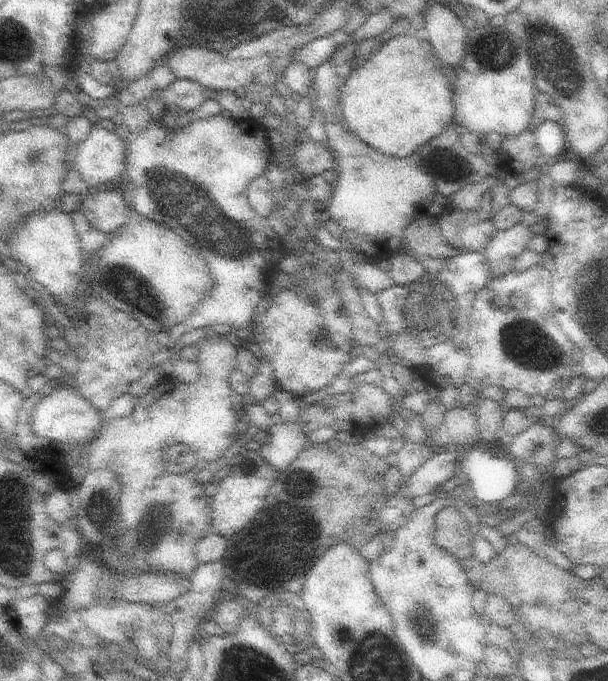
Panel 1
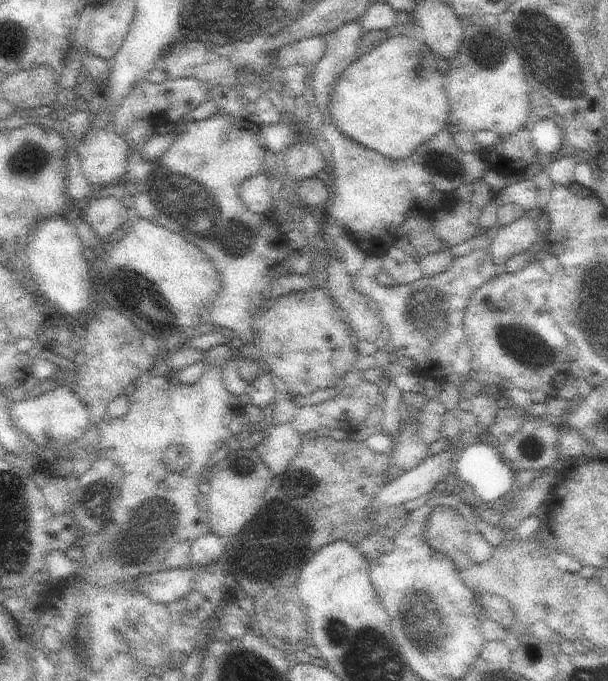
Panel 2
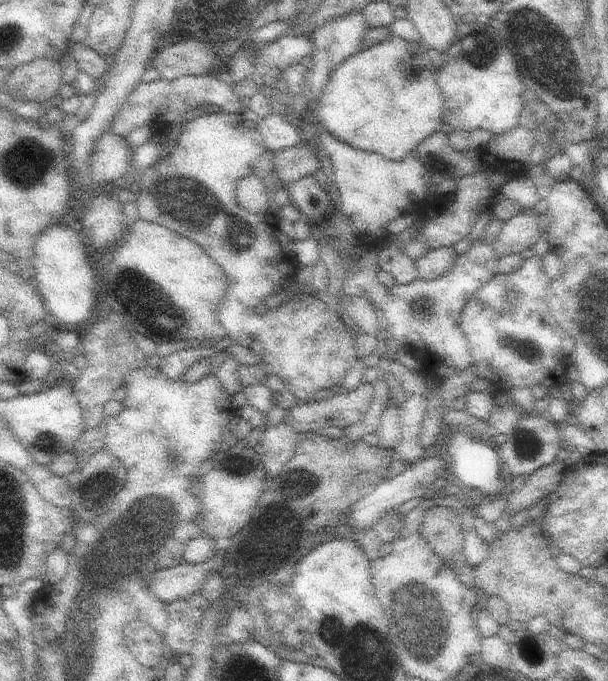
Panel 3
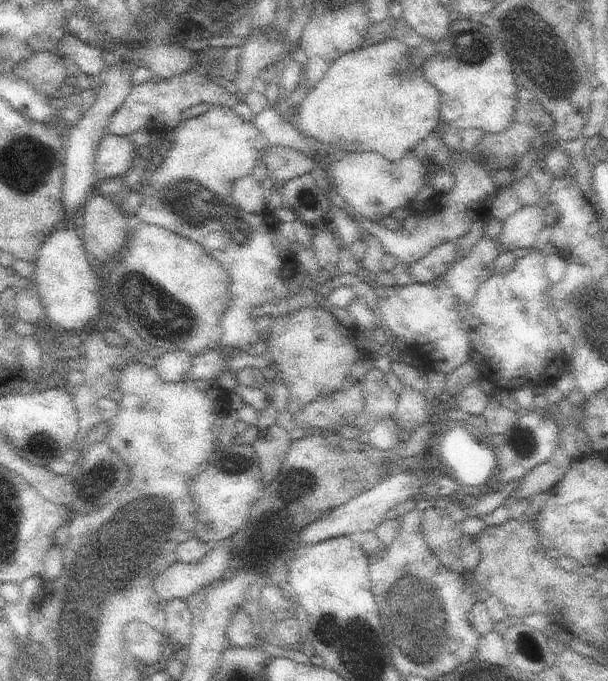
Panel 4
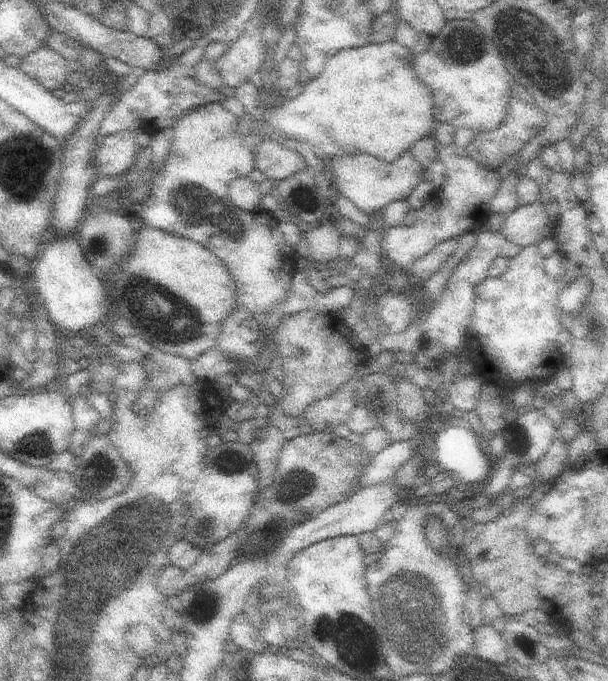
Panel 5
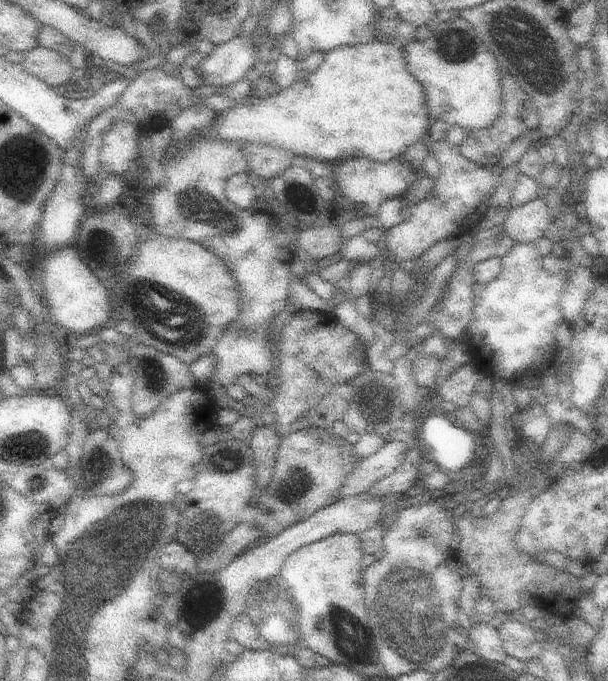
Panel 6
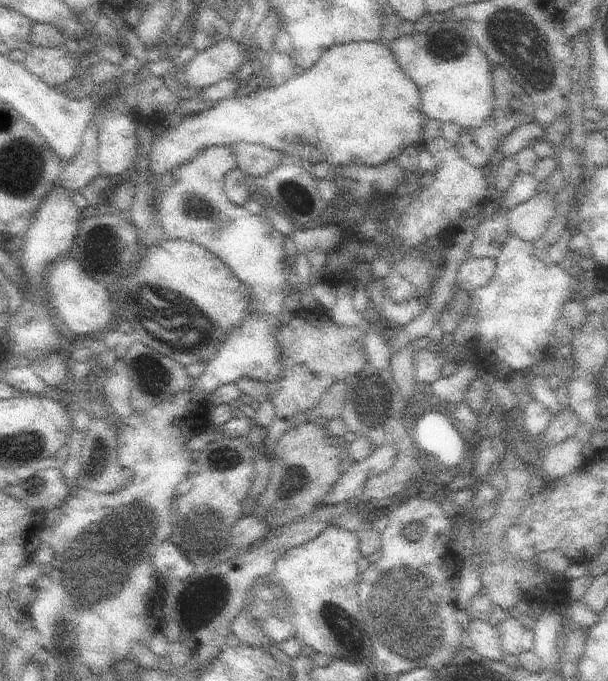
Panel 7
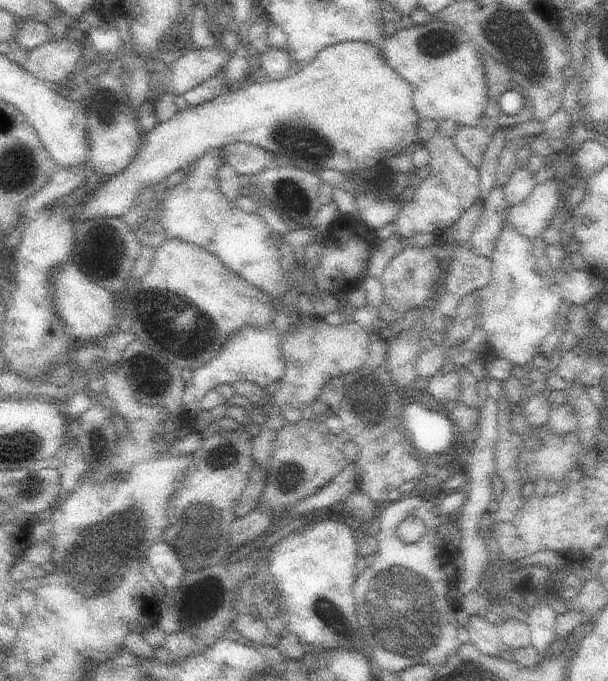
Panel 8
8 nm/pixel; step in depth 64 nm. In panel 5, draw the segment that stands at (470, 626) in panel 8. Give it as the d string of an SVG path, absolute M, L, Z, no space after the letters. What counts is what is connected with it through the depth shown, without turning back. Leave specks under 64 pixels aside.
M481 626L477 630L473 630L475 634L475 648L473 648L473 656L487 660L491 664L507 664L507 660L511 660L511 656L507 654L503 636L499 632L495 632L489 626Z

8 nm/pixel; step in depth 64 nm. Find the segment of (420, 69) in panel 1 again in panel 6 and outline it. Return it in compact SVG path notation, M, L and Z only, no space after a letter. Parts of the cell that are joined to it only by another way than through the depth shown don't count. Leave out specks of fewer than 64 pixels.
M373 40L369 44L333 48L325 54L323 64L313 74L307 74L305 80L297 80L287 90L275 88L275 94L271 96L253 94L245 104L235 102L229 112L217 116L209 136L231 142L245 140L285 148L291 150L303 164L307 160L331 160L333 164L339 164L349 158L371 158L387 164L397 156L403 156L415 142L427 138L429 128L431 114L427 108L427 96L421 82L411 74L403 48L395 42L383 44Z

